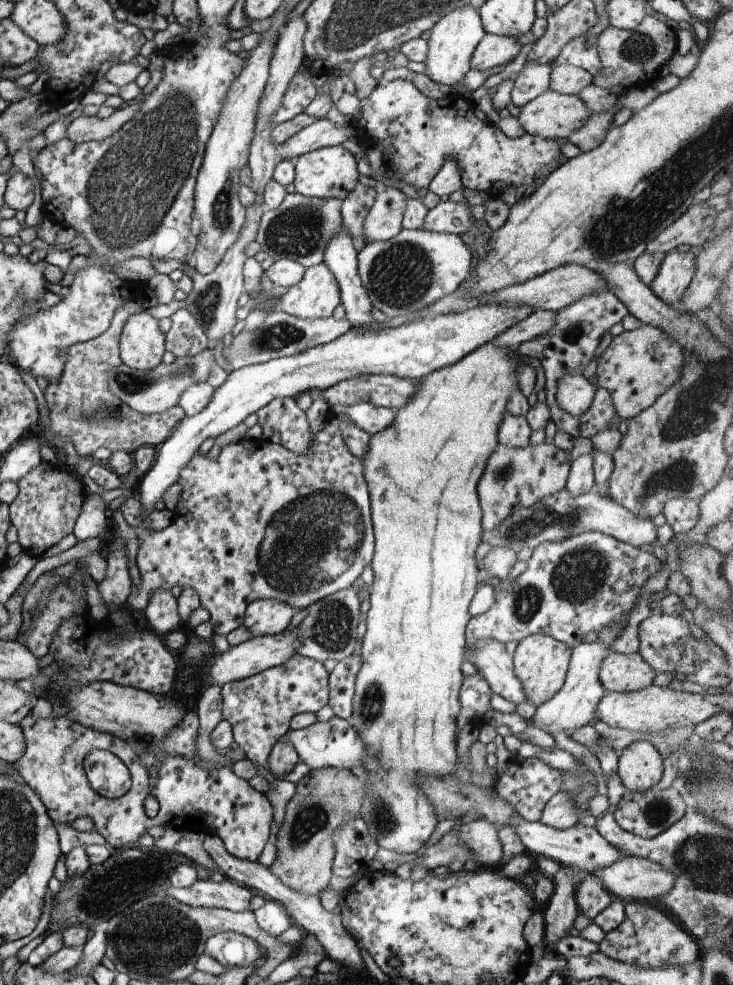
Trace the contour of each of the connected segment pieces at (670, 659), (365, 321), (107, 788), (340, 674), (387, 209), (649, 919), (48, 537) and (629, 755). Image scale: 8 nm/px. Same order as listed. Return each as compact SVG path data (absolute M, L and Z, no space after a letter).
M666 613L651 615L639 625L639 653L644 660L651 664L657 674L662 672L674 672L680 664L680 658L684 654L684 643L690 638L690 629L682 616L669 615Z
M342 226L341 231L327 244L323 258L336 277L345 318L356 329L370 327L375 322L372 317L373 304L357 269L358 251L351 234Z
M104 749L91 750L85 756L83 770L88 784L105 797L124 796L132 786L129 768L113 752Z
M361 655L337 662L329 674L329 705L336 717L347 721L352 716L355 680L362 664Z
M378 182L376 186L377 195L372 205L372 208L369 210L369 213L366 215L364 228L365 228L365 237L367 238L367 242L364 244L368 244L368 242L374 241L385 241L393 236L396 236L403 229L403 214L407 207L408 197L406 194L402 192L402 190L398 189L396 186L386 185L382 182Z
M624 900L624 920L610 932L605 933L599 950L614 961L651 969L667 969L668 967L685 967L687 964L698 963L701 952L698 940L674 920L670 920L658 908L650 903Z
M41 462L17 482L19 491L9 504L9 515L11 524L18 529L17 541L23 548L22 552L40 559L48 548L73 532L88 496L81 480L74 468L65 466L63 462Z
M636 741L618 754L617 773L632 792L652 788L662 778L662 756L650 741Z

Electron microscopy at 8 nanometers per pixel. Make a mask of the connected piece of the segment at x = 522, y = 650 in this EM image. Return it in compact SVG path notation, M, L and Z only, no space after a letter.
M544 634L530 635L519 641L512 654L513 665L528 703L538 708L557 694L565 683L571 652L567 644Z

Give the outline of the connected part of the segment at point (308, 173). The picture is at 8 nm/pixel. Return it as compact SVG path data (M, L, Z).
M342 145L322 147L294 160L296 193L305 197L339 198L344 200L358 182L358 169L354 155Z

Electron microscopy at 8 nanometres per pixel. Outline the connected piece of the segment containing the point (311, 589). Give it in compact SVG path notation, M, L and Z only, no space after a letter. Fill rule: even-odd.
M330 421L320 430L319 437L312 442L305 453L289 451L285 446L273 443L262 437L259 439L243 439L221 448L217 457L210 457L209 453L201 454L196 451L194 456L185 464L179 472L179 483L182 486L180 500L175 508L171 524L159 531L147 531L140 529L137 533L139 549L137 563L141 574L142 586L137 590L135 586L126 600L128 612L130 610L145 610L148 606L151 594L158 589L171 589L172 586L193 588L201 598L201 606L210 613L209 621L213 626L214 634L226 636L235 628L243 624L247 606L258 599L274 599L288 604L298 611L308 608L316 601L354 586L356 579L360 577L364 568L371 564L375 551L375 536L373 533L371 500L365 479L365 466L361 458L354 456L345 443L338 421Z

